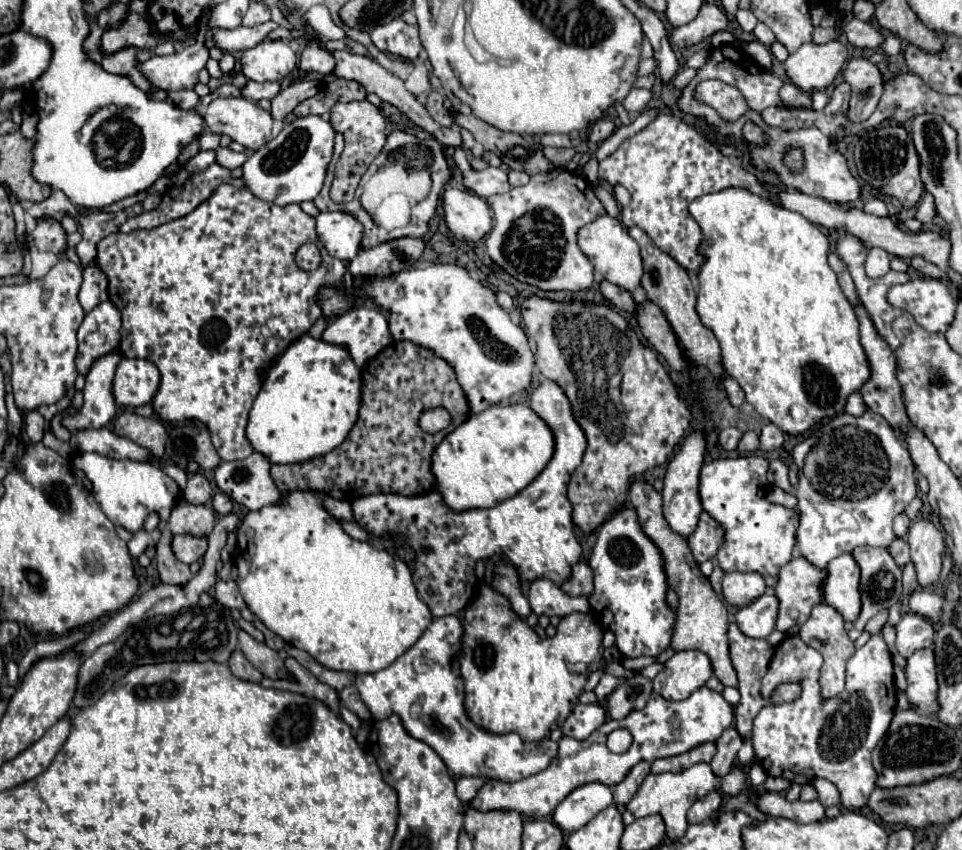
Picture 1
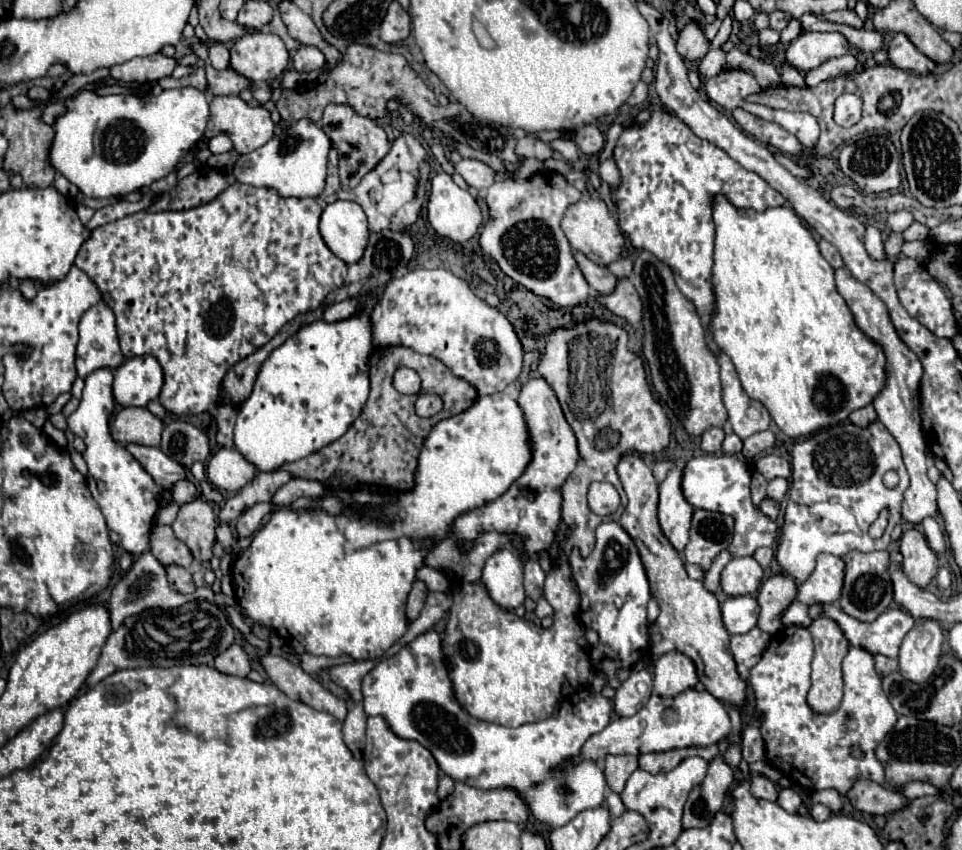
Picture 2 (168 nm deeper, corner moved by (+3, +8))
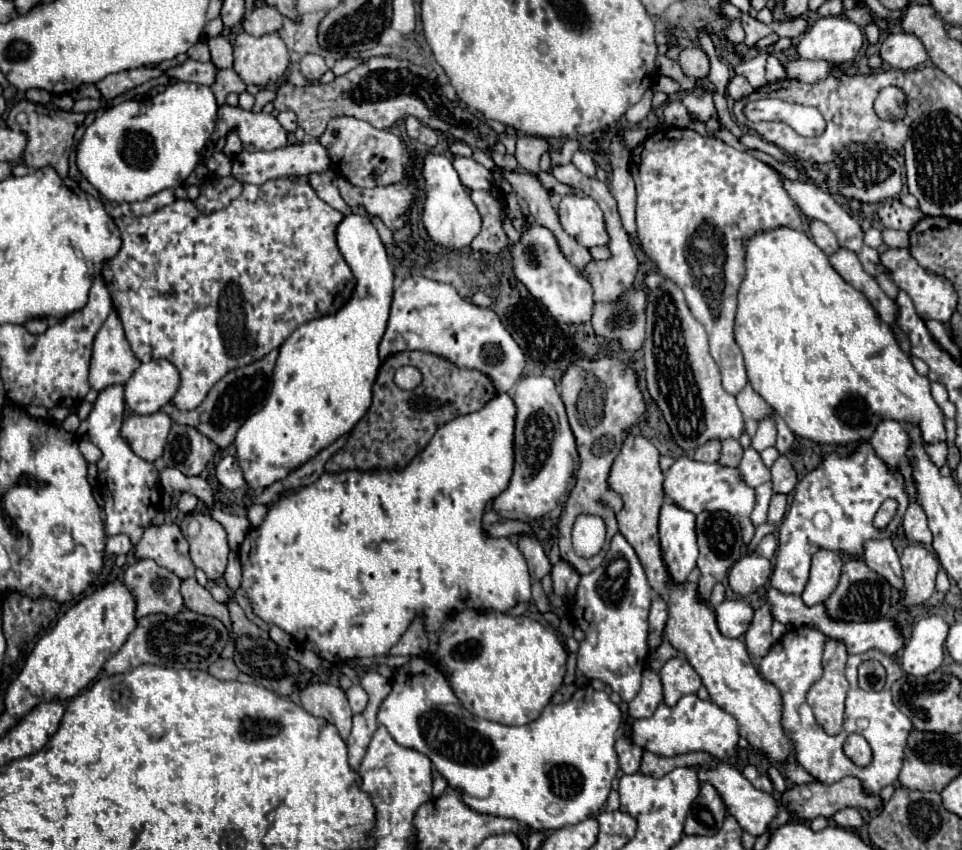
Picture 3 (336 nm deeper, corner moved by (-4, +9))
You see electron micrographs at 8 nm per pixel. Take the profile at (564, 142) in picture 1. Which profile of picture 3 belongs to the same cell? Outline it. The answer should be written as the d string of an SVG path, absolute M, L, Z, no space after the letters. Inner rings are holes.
M582 150L574 152L572 164L574 164L580 172L584 172L586 176L594 176L594 174L596 174L596 164L594 164L590 152L582 152Z

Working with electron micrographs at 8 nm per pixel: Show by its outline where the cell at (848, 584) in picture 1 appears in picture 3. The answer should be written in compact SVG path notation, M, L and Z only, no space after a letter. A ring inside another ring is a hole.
M818 550L812 556L810 580L800 594L808 606L828 600L828 596L836 590L836 584L840 582L842 564L842 558L832 550Z

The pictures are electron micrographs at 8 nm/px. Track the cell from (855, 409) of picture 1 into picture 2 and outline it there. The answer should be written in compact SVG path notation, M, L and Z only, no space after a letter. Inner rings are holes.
M867 405L867 407L851 413L851 423L861 425L861 427L869 427L871 421L875 421L875 419L877 419L877 413L875 413L873 405Z

